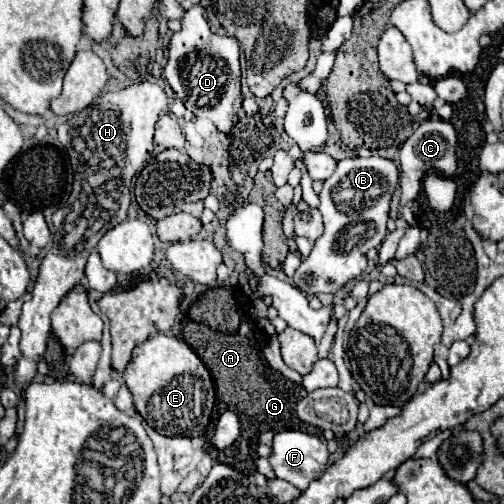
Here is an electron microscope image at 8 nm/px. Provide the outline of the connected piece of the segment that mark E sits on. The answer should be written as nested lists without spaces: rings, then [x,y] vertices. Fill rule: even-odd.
[[[154,334],[138,344],[124,370],[138,414],[162,436],[204,436],[214,408],[214,382],[192,348],[174,336]]]

